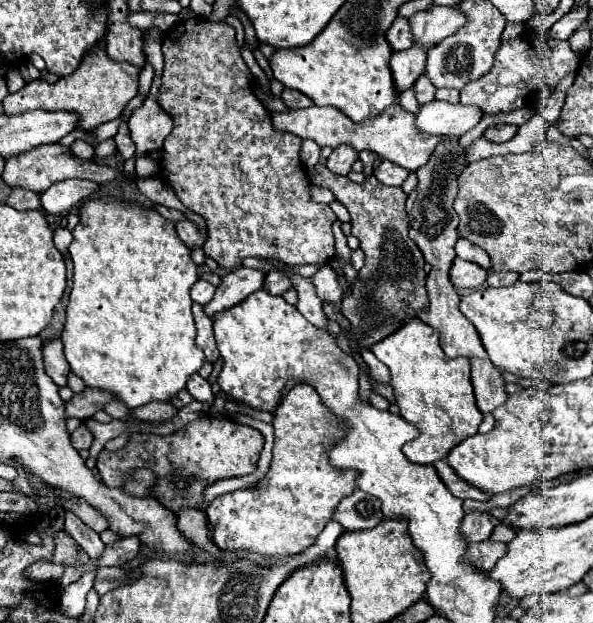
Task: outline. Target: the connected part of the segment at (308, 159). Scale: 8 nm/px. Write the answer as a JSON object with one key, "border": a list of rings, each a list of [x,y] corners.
{"border":[[[305,139],[303,141],[303,149],[301,149],[301,161],[307,169],[315,167],[319,163],[319,145],[315,141]]]}

